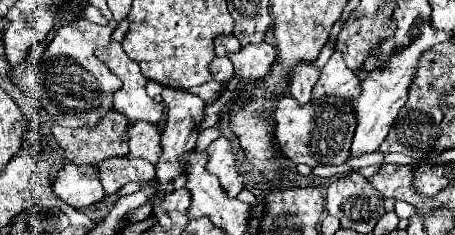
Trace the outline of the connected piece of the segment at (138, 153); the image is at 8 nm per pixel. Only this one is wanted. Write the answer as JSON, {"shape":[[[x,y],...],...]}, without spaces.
{"shape":[[[138,121],[128,125],[128,155],[124,155],[126,159],[146,159],[152,165],[158,163],[158,157],[162,153],[160,149],[160,133],[156,129],[156,125],[146,123],[146,121]]]}

